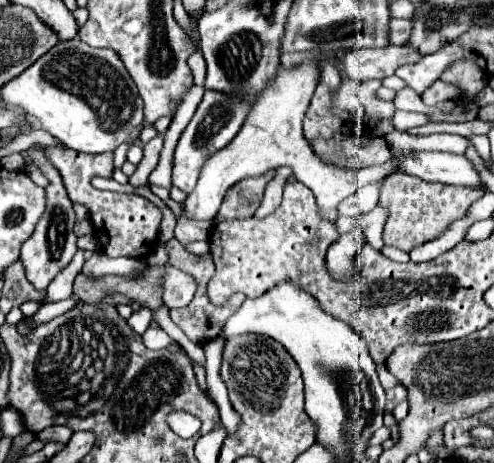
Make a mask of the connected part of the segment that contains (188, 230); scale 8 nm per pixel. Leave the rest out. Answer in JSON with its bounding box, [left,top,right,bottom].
[176,216,214,246]

